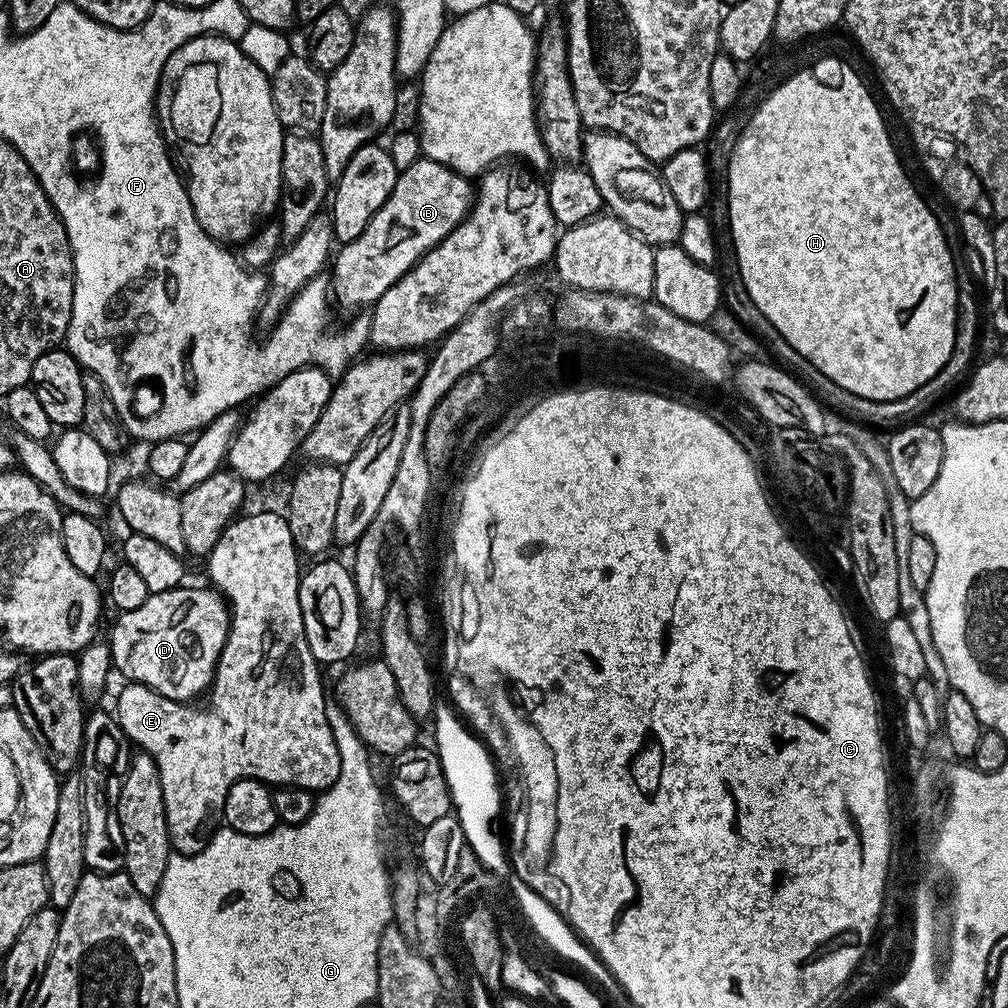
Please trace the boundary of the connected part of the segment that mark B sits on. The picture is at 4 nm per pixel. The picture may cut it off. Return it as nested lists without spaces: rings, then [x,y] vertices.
[[[419,159],[414,161],[405,172],[403,169],[397,175],[394,190],[390,190],[390,198],[384,203],[382,210],[378,210],[378,214],[370,218],[366,230],[358,234],[358,238],[354,238],[349,244],[343,245],[339,249],[340,253],[338,251],[335,253],[334,263],[330,268],[330,271],[332,270],[330,292],[348,308],[364,310],[364,307],[367,309],[375,305],[376,300],[382,298],[382,294],[386,294],[390,286],[394,286],[394,282],[401,280],[430,249],[438,246],[438,242],[442,242],[446,234],[453,232],[467,218],[468,211],[472,208],[474,184],[469,177],[458,174],[433,160]]]

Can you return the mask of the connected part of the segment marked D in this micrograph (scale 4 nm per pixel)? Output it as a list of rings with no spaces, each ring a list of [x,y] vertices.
[[[181,586],[165,592],[153,592],[147,602],[138,610],[121,612],[115,618],[110,643],[112,645],[112,663],[115,671],[121,672],[125,681],[144,684],[150,690],[162,694],[171,700],[192,702],[196,695],[207,693],[216,675],[216,664],[224,649],[228,637],[230,609],[228,601],[211,586],[188,588]]]

